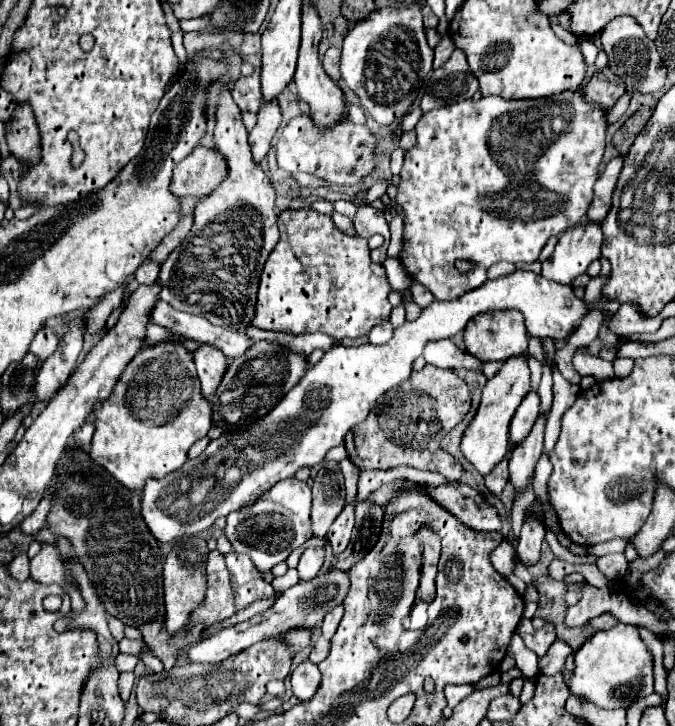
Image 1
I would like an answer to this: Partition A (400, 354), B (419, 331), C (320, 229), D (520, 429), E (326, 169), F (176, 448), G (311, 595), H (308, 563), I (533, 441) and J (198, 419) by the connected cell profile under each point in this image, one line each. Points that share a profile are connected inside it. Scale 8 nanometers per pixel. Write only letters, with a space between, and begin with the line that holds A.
A B
C
D
E
F J
G
H
I

